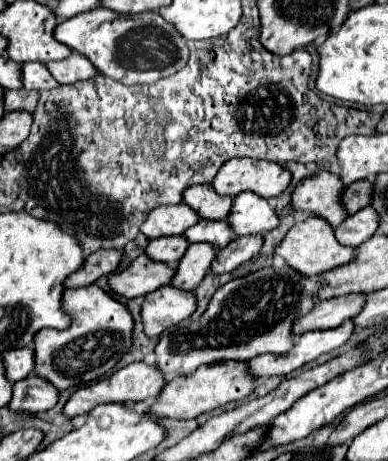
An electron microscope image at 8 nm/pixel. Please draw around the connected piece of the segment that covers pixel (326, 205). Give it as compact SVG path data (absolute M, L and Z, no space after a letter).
M317 172L315 176L307 176L293 192L293 206L297 210L311 212L315 216L325 218L331 226L345 222L345 208L337 204L337 192L341 192L345 184L337 180L333 172Z

